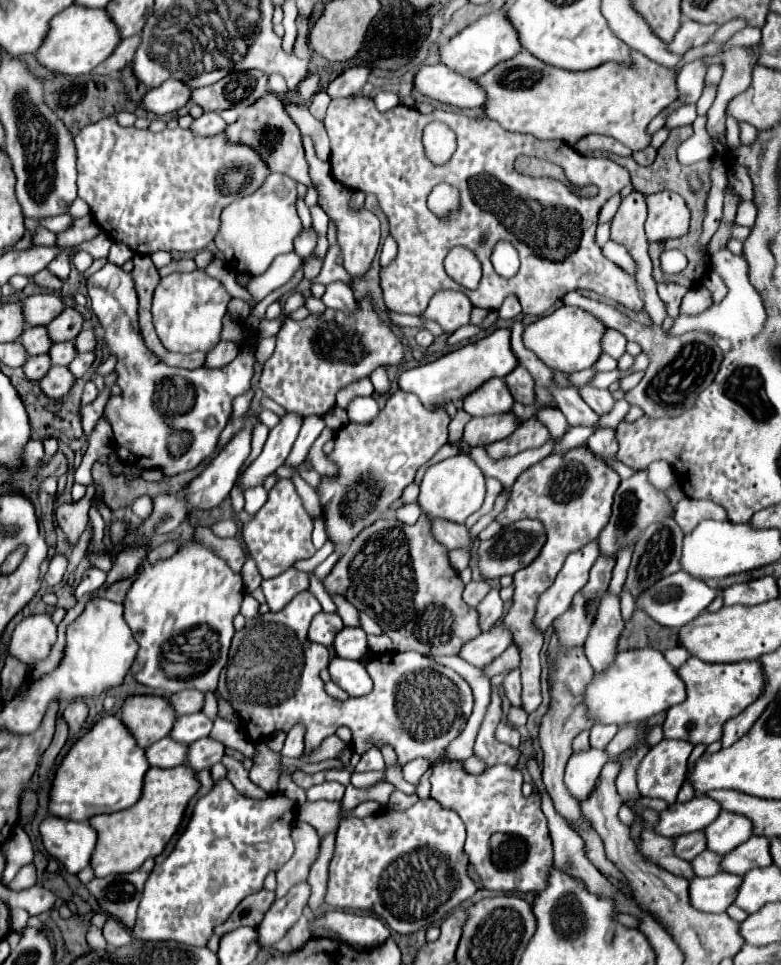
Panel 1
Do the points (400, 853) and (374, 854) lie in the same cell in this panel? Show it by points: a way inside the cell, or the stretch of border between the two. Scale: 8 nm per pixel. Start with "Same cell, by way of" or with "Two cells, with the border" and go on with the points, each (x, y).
Same cell, by way of (386, 854)

